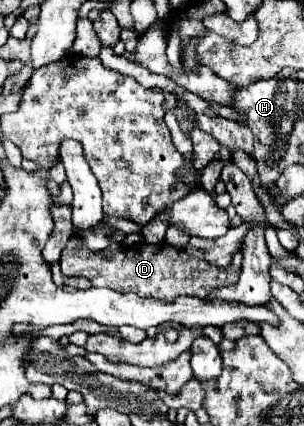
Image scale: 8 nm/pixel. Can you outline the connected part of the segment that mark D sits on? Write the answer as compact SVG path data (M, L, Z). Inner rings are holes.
M72 235L72 239L62 251L60 267L64 277L86 277L90 279L92 285L104 285L122 293L130 289L132 293L140 293L142 297L154 297L154 299L174 299L175 291L191 291L191 293L196 291L202 299L205 299L212 289L238 281L240 263L242 263L240 253L234 255L232 263L226 269L212 267L212 263L204 263L184 253L186 253L184 249L176 249L166 243L158 243L158 245L138 243L114 251L112 259L104 259L102 251L88 249L80 235Z

